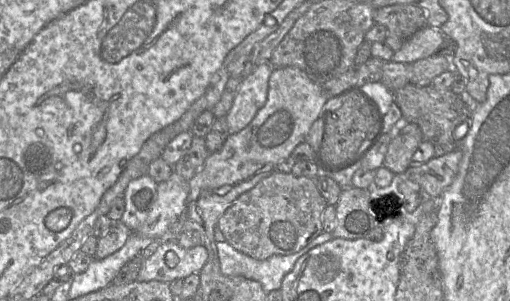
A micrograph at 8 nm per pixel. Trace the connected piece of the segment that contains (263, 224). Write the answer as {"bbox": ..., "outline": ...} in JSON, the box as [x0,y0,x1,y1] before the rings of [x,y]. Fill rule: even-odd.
{"bbox":[217,170,327,260],"outline":[[[276,170],[260,180],[252,189],[241,194],[218,219],[217,227],[229,245],[254,259],[265,260],[274,255],[292,255],[324,232],[322,213],[327,205],[316,186],[316,178],[297,177],[292,173]]]}

